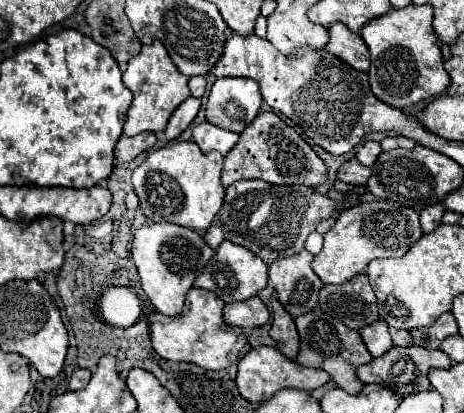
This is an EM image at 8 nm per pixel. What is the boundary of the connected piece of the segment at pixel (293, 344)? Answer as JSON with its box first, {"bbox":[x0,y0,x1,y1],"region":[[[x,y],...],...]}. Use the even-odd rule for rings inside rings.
{"bbox":[270,296,300,360],"region":[[[272,296],[272,328],[270,328],[270,336],[276,340],[278,350],[294,360],[300,348],[300,340],[298,340],[298,330],[296,324],[292,320],[292,316],[282,308],[280,300]]]}

